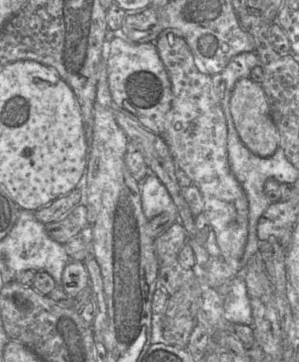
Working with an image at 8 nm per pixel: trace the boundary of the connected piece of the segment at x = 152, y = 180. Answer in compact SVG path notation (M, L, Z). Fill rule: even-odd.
M153 173L140 182L142 209L148 220L162 213L177 215L177 208L168 190Z

